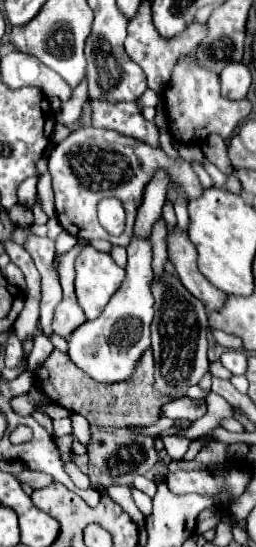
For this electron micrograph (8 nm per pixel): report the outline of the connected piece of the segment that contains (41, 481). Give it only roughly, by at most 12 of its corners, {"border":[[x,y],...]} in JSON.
{"border":[[25,469],[17,479],[41,489],[53,481],[49,475]]}

